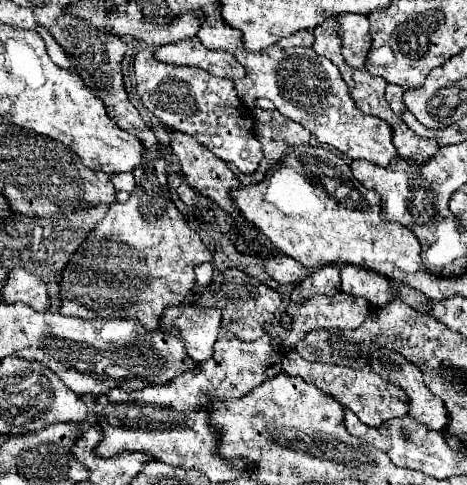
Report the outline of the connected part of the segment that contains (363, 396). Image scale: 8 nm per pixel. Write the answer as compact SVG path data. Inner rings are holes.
M294 351L282 357L282 371L290 377L302 377L306 383L312 383L318 389L326 391L370 427L380 427L388 419L408 413L408 395L398 385L382 381L382 377L372 371L354 371L350 367L338 367L332 363L310 363Z

